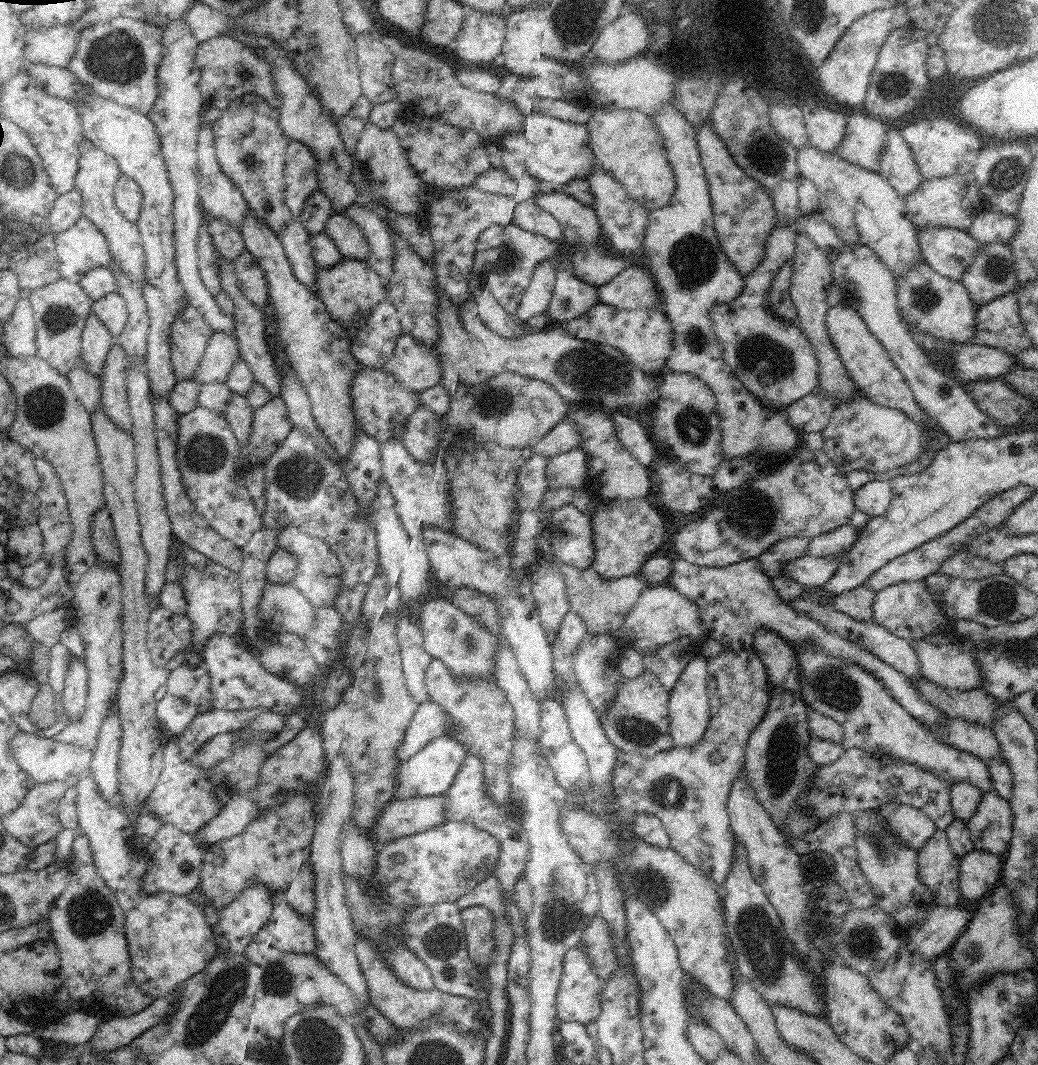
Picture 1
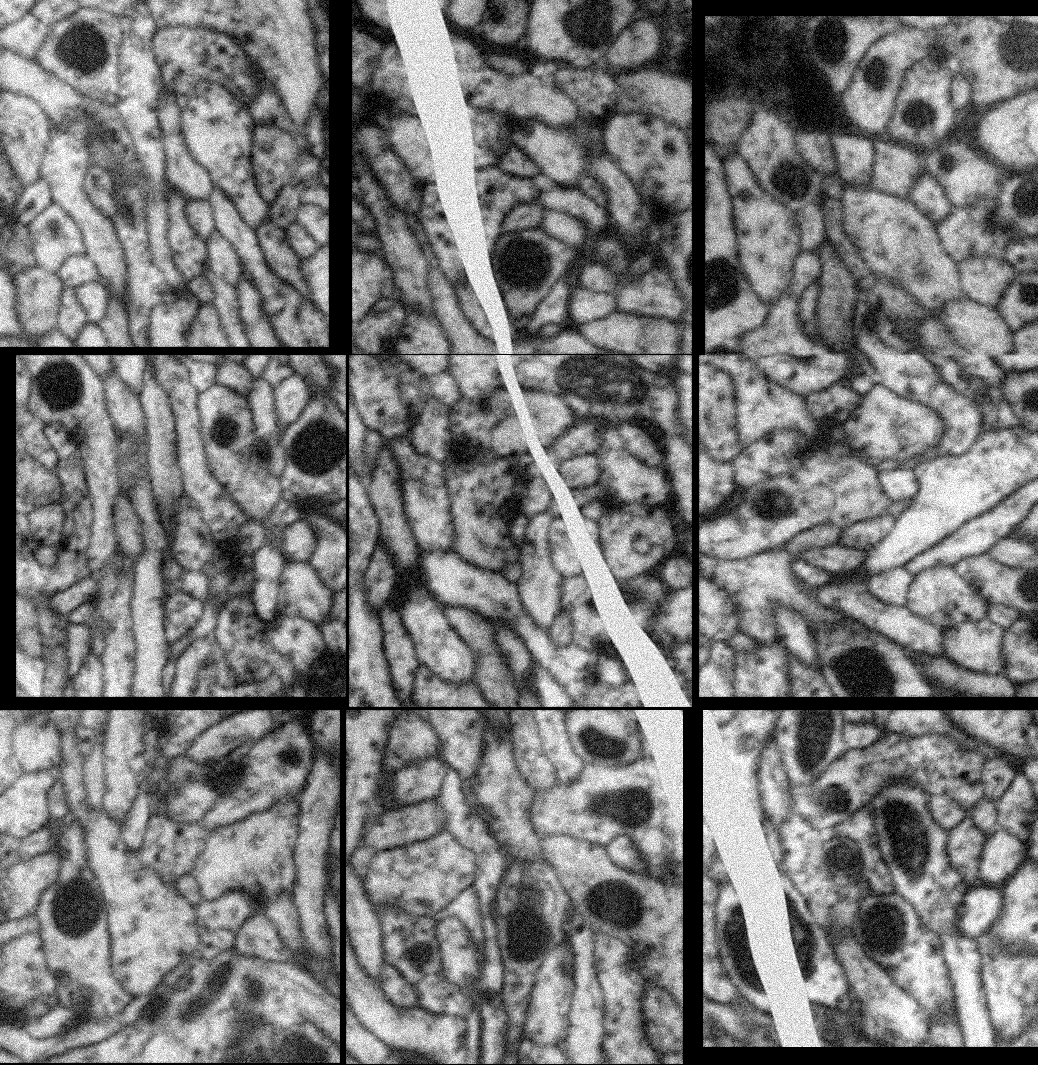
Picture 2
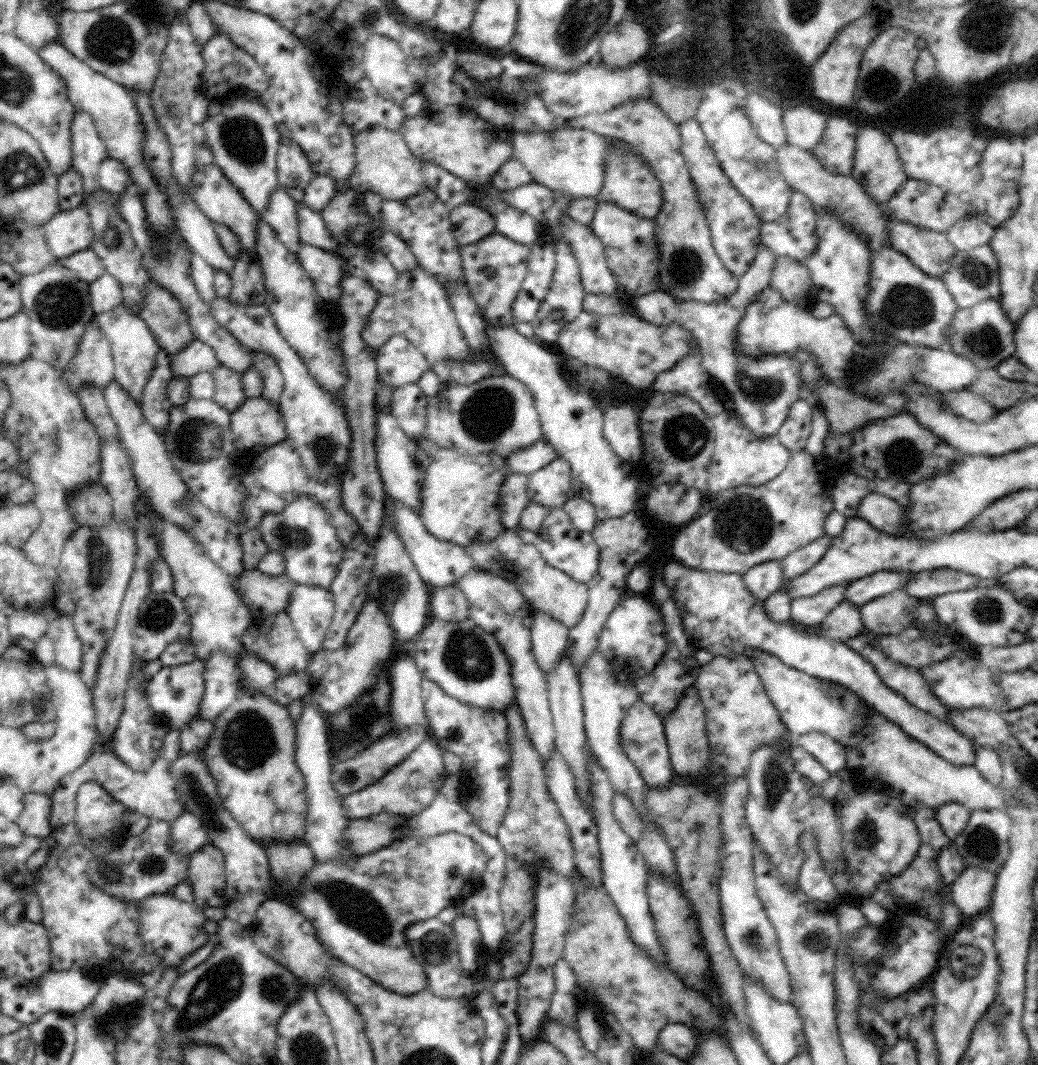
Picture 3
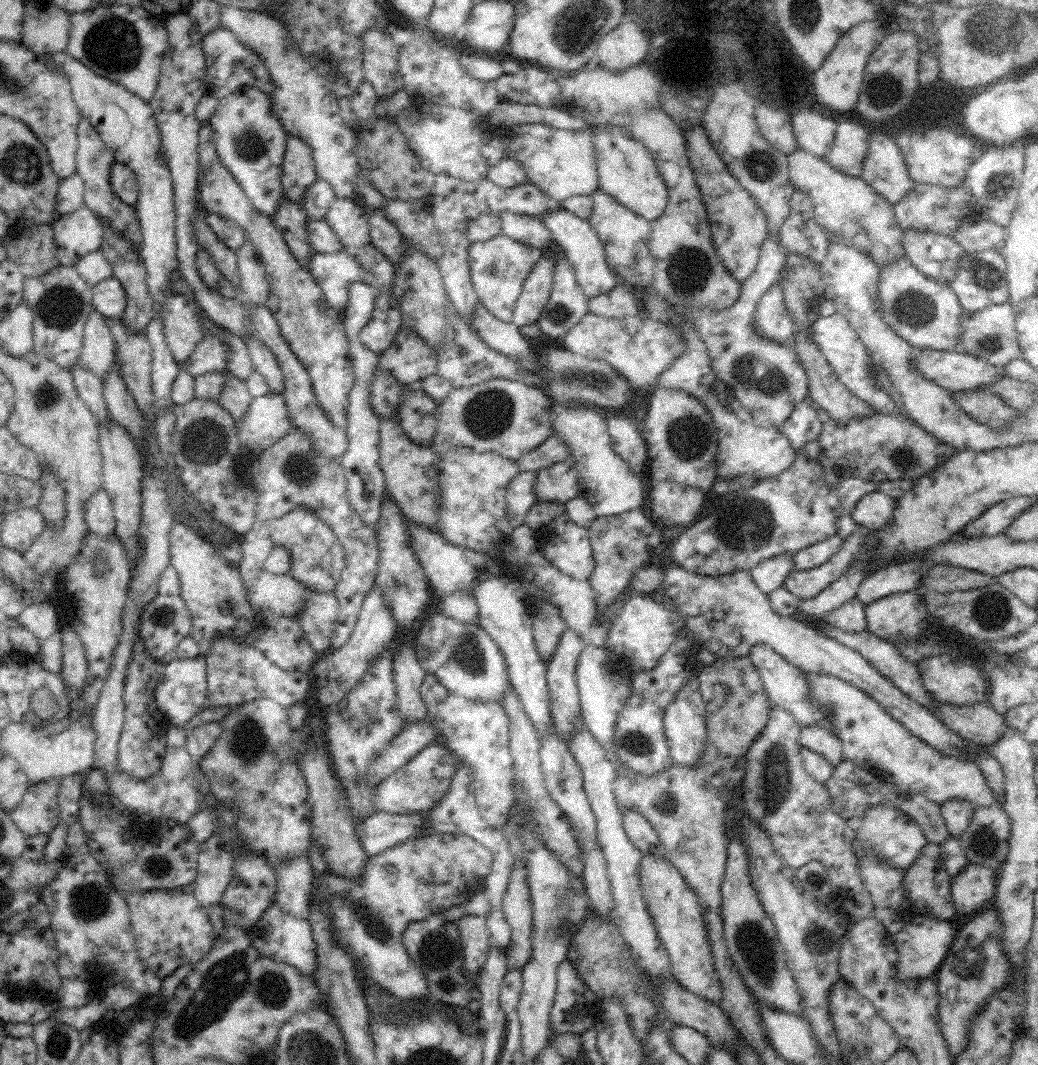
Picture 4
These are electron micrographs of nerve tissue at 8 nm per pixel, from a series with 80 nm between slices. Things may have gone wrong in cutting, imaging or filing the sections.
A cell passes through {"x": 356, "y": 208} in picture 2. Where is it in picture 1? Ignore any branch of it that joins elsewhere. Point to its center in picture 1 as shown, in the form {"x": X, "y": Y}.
{"x": 378, "y": 233}

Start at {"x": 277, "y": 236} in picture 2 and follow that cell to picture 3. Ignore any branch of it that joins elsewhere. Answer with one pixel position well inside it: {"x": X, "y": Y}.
{"x": 282, "y": 216}

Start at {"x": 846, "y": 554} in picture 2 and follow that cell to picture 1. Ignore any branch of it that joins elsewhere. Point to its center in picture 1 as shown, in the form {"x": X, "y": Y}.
{"x": 811, "y": 573}

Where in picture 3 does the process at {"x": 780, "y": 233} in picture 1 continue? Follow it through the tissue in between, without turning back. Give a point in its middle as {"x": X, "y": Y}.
{"x": 763, "y": 390}

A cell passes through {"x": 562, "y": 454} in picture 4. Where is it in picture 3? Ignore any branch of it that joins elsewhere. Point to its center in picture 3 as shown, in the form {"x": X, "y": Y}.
{"x": 530, "y": 460}

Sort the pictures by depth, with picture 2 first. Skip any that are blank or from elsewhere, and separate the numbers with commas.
2, 1, 4, 3

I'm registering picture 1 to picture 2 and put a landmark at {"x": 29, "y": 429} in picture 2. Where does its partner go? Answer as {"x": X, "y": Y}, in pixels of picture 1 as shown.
{"x": 16, "y": 452}

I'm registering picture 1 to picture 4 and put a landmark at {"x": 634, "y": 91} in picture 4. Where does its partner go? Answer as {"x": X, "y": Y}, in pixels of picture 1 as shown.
{"x": 637, "y": 80}

